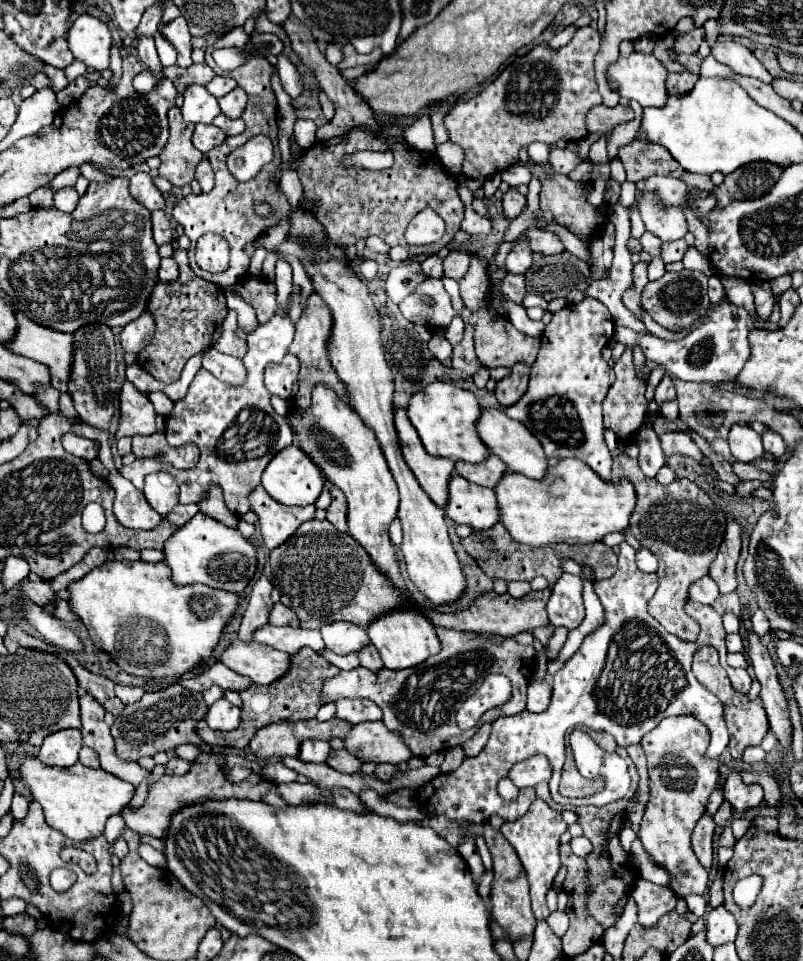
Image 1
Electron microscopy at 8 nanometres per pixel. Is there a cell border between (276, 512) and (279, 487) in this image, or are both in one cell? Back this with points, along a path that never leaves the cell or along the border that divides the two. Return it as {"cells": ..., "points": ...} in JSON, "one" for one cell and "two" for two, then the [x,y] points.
{"cells":"two","points":[[261,484],[262,487],[266,489],[270,497],[273,497],[276,501],[279,501],[284,505],[303,507],[306,505],[314,504]]}

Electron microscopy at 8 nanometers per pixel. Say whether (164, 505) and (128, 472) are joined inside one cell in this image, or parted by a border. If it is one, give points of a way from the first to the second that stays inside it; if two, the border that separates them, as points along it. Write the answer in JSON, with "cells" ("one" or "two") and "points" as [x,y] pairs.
{"cells":"two","points":[[143,490],[145,478],[149,474],[155,472],[168,472],[169,474],[172,473]]}

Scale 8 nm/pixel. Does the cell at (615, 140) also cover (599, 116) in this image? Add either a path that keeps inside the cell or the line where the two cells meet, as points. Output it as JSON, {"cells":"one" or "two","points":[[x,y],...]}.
{"cells":"two","points":[[605,138],[615,126],[635,119],[633,107]]}

